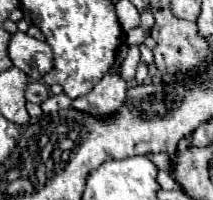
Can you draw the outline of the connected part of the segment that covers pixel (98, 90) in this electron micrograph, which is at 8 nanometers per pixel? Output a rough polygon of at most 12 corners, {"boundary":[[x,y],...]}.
{"boundary":[[121,43],[115,71],[109,71],[91,93],[73,99],[73,107],[91,115],[115,113],[127,91],[121,63]]}

